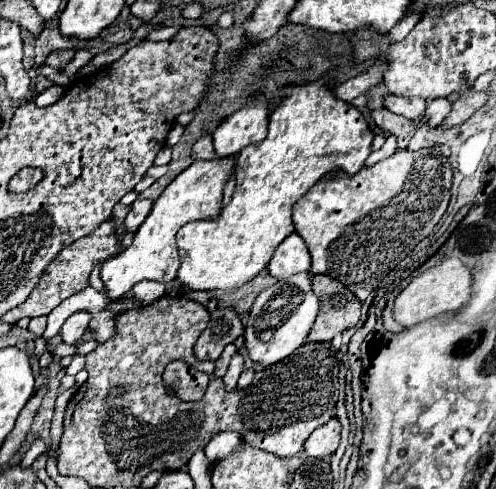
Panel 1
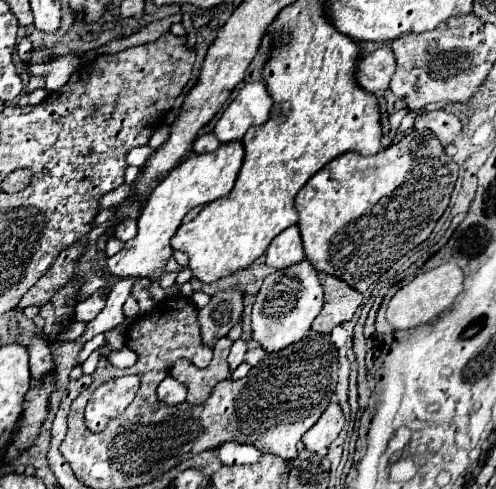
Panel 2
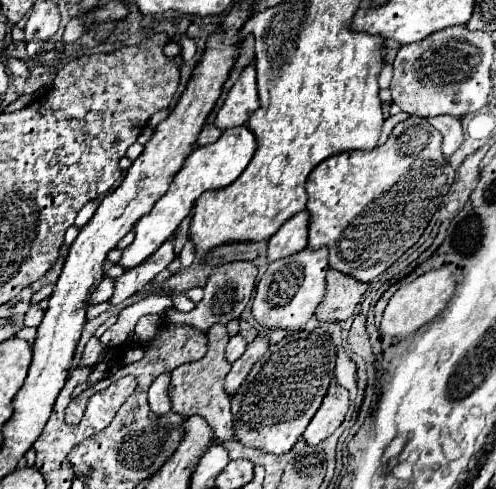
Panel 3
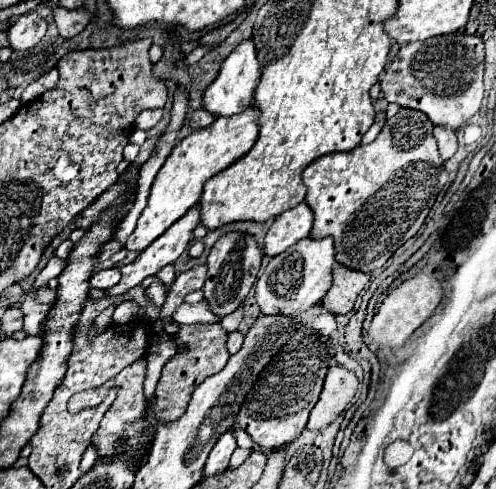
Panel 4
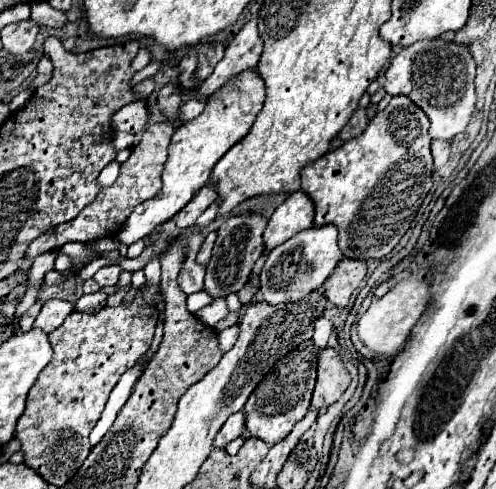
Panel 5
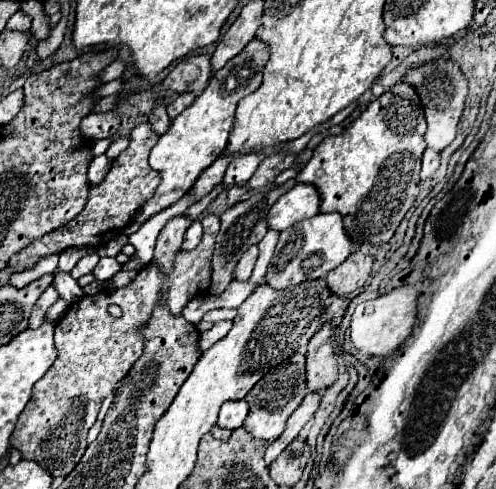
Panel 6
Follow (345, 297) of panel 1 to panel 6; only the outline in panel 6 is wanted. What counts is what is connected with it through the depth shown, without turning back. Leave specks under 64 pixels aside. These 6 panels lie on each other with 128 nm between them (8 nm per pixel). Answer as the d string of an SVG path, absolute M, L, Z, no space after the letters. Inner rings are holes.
M356 250L338 268L326 274L326 284L332 290L332 294L346 298L348 294L360 290L366 284L370 272L372 272L372 258L366 252Z

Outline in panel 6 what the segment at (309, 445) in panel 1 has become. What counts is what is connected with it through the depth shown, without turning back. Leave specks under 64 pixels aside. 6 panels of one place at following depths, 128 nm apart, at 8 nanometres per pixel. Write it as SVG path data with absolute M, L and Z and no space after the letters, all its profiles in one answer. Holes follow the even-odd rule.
M332 324L320 328L310 344L306 354L306 386L308 392L320 392L330 388L338 380L338 364L332 350Z

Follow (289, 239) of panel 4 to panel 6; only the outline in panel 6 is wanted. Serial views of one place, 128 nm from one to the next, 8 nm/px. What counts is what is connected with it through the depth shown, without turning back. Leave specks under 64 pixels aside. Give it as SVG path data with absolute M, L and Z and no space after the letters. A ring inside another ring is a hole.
M296 184L292 190L280 196L278 202L270 208L266 216L268 228L282 232L294 226L296 222L316 216L318 206L320 206L320 194L316 192L316 188L312 184Z

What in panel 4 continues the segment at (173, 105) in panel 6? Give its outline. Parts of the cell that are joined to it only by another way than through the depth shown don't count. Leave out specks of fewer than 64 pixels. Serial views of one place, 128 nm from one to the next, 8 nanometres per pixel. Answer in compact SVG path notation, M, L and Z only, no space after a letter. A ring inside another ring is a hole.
M196 110L196 112L192 114L192 118L190 118L192 130L208 128L208 126L212 126L212 122L214 122L214 116L212 116L208 110Z

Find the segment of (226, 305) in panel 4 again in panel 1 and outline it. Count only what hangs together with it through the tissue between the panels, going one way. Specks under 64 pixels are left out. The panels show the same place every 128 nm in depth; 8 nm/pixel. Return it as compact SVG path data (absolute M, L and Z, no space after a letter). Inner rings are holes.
M218 308L210 314L208 328L194 344L194 356L198 360L216 362L222 350L244 334L244 326L232 308Z

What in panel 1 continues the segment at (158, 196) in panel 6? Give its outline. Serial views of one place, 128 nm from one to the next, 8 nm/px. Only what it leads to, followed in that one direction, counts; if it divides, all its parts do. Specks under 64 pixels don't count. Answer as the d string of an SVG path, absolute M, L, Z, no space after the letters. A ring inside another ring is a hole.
M214 158L200 160L186 168L176 180L162 192L162 196L154 202L150 216L138 228L134 242L120 252L120 256L106 260L100 268L100 278L104 282L106 294L110 300L120 300L130 294L132 286L140 280L158 280L172 282L176 278L180 256L176 246L176 232L192 220L216 220L222 212L222 188L230 178L234 168L234 158Z

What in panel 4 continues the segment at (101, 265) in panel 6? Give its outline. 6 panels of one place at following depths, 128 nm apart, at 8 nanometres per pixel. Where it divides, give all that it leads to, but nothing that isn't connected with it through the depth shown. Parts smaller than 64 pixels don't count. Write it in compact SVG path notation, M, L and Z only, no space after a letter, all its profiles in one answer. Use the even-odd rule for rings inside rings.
M110 268L110 270L100 270L92 276L90 284L92 288L100 288L100 290L108 290L112 286L116 286L120 282L120 272L116 268Z

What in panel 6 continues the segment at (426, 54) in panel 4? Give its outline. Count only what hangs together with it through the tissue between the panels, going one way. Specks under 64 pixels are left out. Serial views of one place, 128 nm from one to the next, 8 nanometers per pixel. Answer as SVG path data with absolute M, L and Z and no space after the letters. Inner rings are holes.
M436 58L418 68L412 68L410 72L406 72L400 78L400 82L410 82L410 86L414 86L420 96L424 116L428 122L428 130L424 134L426 146L436 148L438 152L444 150L456 138L456 128L458 128L458 122L460 122L464 106L466 106L466 96L468 96L466 76L462 74L462 70L458 68L456 62L452 62L448 58Z

